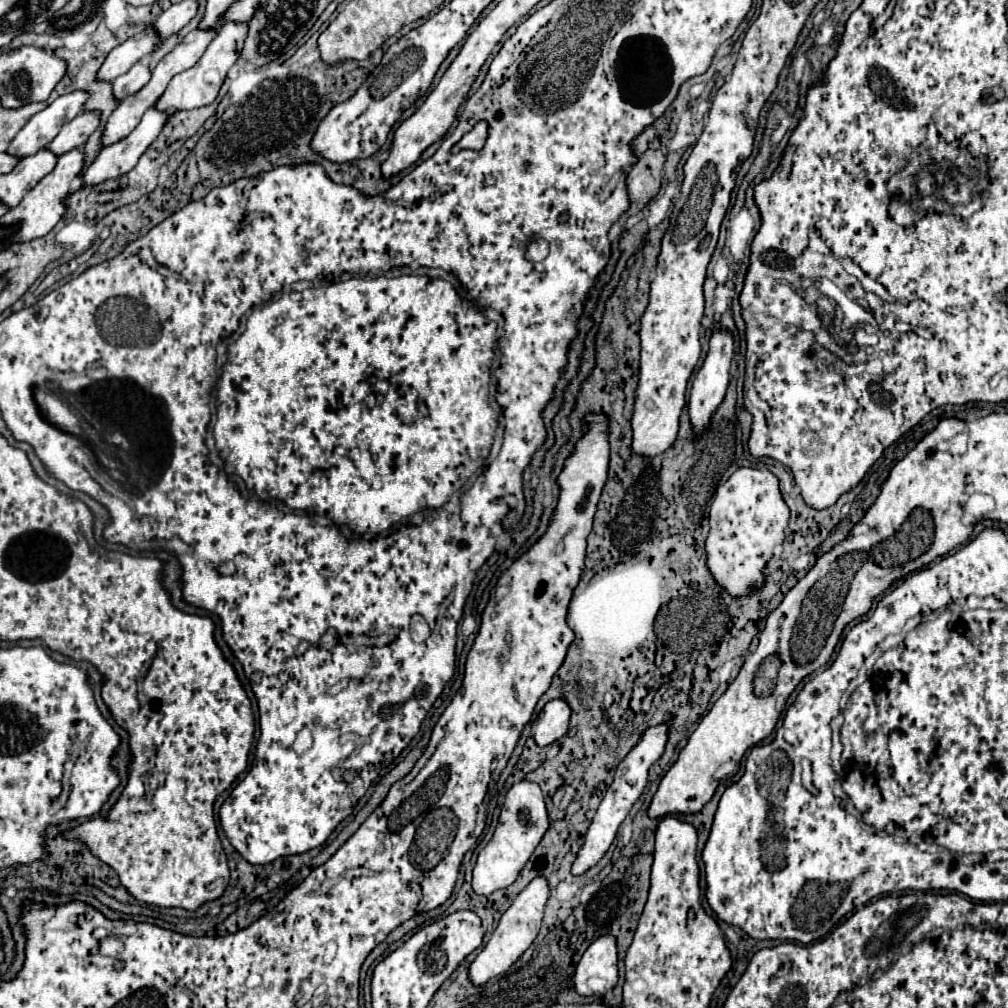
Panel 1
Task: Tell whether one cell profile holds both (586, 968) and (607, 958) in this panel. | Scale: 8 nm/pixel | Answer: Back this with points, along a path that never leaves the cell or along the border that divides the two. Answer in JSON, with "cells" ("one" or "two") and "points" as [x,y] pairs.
{"cells":"one","points":[[596,966]]}

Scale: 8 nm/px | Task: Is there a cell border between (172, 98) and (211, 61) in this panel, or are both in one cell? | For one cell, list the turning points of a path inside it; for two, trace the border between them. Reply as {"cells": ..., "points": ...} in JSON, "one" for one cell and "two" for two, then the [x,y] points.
{"cells":"one","points":[[200,74]]}

